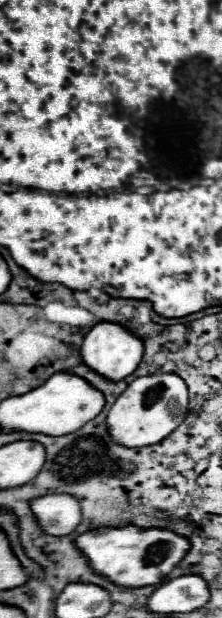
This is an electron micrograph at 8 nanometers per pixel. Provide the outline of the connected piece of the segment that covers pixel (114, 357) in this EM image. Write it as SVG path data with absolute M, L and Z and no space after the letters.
M100 321L94 327L90 327L90 331L84 335L84 343L82 343L84 363L110 381L120 381L130 373L134 373L138 363L142 361L142 355L144 355L144 341L122 323Z

